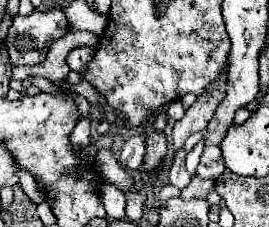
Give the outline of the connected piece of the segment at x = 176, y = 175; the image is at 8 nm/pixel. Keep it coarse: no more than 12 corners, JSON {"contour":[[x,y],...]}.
{"contour":[[184,150],[176,154],[170,172],[170,184],[182,190],[192,176],[184,168]]}

